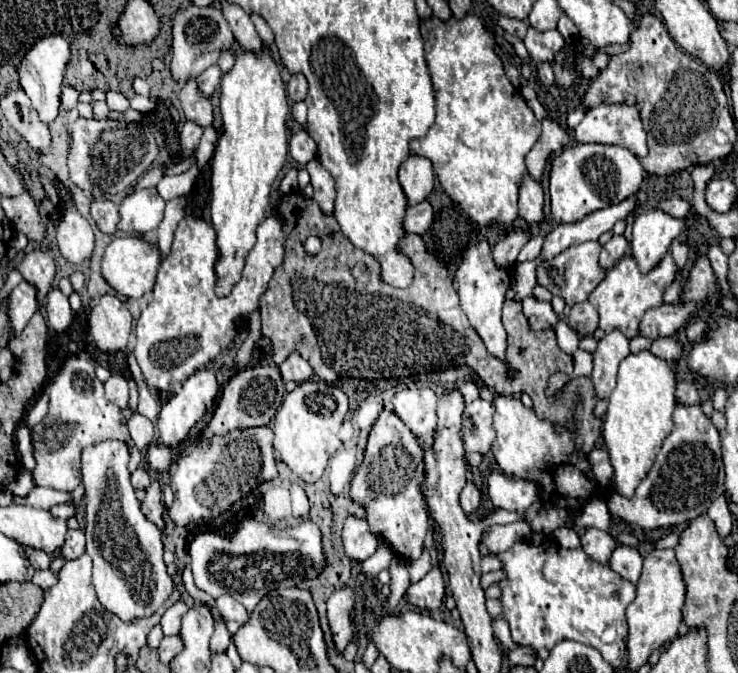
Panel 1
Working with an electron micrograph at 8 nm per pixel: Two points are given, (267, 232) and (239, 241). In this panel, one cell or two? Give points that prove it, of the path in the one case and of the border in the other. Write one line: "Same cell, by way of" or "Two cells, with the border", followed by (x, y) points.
Two cells, with the border (228, 295), (233, 284), (239, 281), (246, 257), (255, 245), (258, 225), (272, 209)

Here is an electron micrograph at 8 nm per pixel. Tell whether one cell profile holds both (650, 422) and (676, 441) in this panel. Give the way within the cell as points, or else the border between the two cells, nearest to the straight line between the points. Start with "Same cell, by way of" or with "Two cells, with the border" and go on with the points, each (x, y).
Two cells, with the border (641, 483), (653, 467), (655, 458), (665, 438), (674, 430), (672, 415), (677, 402)

